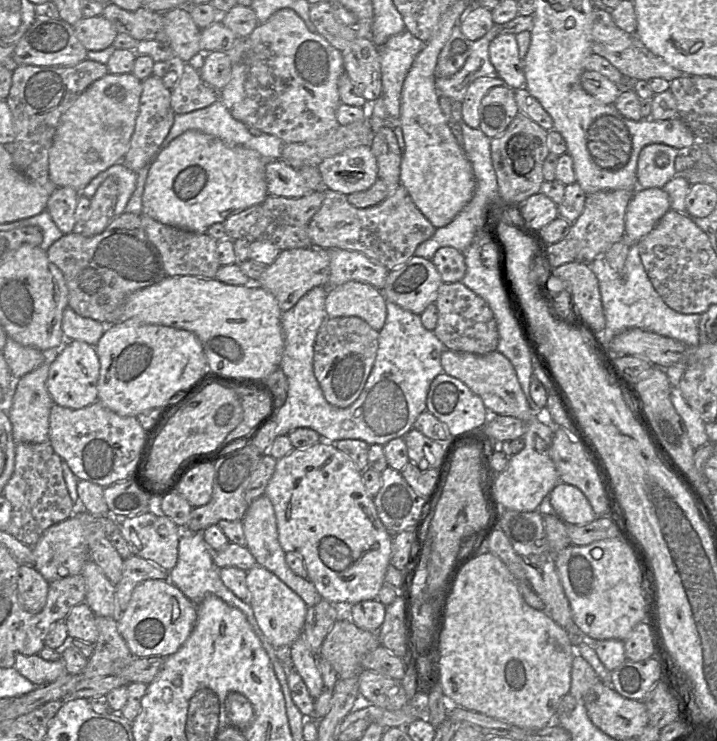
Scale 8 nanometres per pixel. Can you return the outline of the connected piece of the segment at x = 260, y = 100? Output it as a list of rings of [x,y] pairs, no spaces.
[[[282,8],[245,38],[243,57],[232,65],[231,79],[219,91],[219,98],[231,115],[249,129],[276,136],[285,144],[306,142],[318,139],[339,126],[336,118],[341,103],[338,79],[343,72],[342,52],[323,36],[310,32],[294,10]]]

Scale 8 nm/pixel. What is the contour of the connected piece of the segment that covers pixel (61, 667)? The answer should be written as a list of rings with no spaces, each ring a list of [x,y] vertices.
[[[17,655],[14,668],[36,686],[54,682],[68,674],[62,657],[58,661],[46,661],[39,655]]]

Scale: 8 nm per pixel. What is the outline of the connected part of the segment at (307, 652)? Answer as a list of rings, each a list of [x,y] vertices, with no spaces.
[[[300,636],[290,647],[291,666],[302,677],[309,694],[315,700],[325,689],[322,675],[318,668],[317,656]]]

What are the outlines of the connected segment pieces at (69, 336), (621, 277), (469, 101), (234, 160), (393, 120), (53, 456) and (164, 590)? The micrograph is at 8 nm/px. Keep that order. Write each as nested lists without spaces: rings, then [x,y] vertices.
[[[70,306],[63,313],[62,330],[66,340],[80,340],[96,348],[107,325],[77,314]]]
[[[630,244],[622,273],[615,271],[604,256],[588,264],[599,284],[605,315],[605,328],[601,334],[605,343],[609,344],[616,335],[623,331],[639,328],[679,340],[689,346],[697,346],[701,314],[683,314],[671,309],[653,287],[641,261],[638,244]]]
[[[484,76],[474,80],[462,101],[462,121],[471,128],[479,128],[479,109],[482,98],[492,87],[503,85],[505,83],[499,77]]]
[[[188,130],[163,148],[150,163],[142,195],[142,212],[169,226],[203,234],[215,223],[224,223],[231,215],[259,205],[268,196],[266,160],[255,150],[229,145],[221,139]]]
[[[405,29],[404,31],[391,36],[384,45],[379,47],[382,93],[374,102],[366,101],[365,105],[362,107],[365,111],[365,117],[370,121],[374,133],[385,126],[393,129],[402,154],[406,149],[402,128],[399,126],[402,87],[416,56],[424,46],[425,42],[416,38]]]
[[[17,443],[14,472],[2,496],[12,506],[11,520],[5,532],[33,547],[46,529],[71,517],[77,507],[70,498],[62,470],[62,458],[48,443]]]
[[[148,579],[138,584],[127,608],[117,616],[117,627],[135,657],[166,658],[177,652],[190,636],[197,620],[197,605],[169,580]]]

